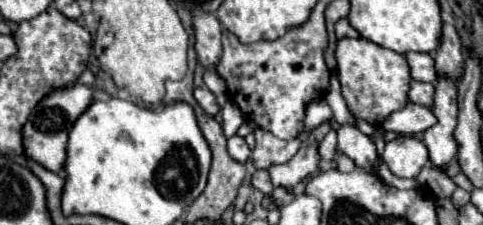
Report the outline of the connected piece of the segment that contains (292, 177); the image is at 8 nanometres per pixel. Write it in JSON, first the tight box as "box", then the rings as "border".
{"box":[269,124,329,188],"border":[[[323,124],[313,134],[309,134],[309,142],[305,142],[305,146],[301,146],[301,150],[297,150],[297,154],[289,162],[271,166],[269,176],[271,176],[273,186],[293,188],[303,178],[317,174],[319,172],[319,162],[321,162],[319,142],[323,140],[323,136],[327,132],[329,132],[329,124]]]}

